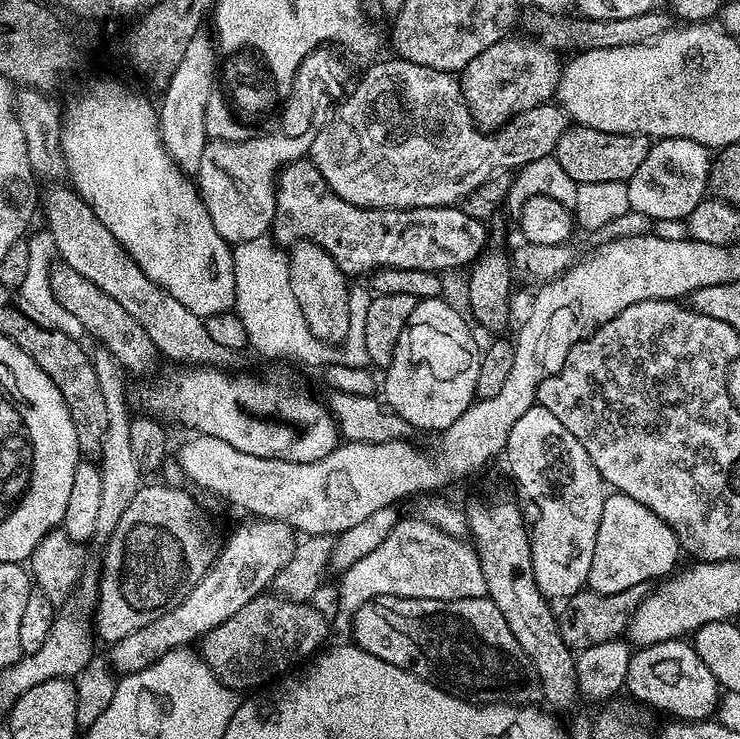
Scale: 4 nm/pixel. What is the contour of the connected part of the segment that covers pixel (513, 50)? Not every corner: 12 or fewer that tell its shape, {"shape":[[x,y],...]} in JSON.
{"shape":[[536,40],[494,42],[459,73],[481,130],[555,97],[562,60]]}

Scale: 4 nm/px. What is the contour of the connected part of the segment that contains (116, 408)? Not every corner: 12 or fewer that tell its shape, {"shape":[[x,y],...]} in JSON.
{"shape":[[114,354],[92,356],[106,401],[96,536],[107,538],[142,487],[130,447],[128,384]]}

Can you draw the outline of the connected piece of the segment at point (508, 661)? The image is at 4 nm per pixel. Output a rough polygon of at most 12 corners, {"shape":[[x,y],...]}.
{"shape":[[487,595],[375,596],[366,654],[469,704],[541,703]]}

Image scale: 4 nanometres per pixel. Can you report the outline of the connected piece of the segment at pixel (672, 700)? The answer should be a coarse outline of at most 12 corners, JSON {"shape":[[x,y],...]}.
{"shape":[[684,638],[637,647],[626,692],[680,722],[722,689]]}

